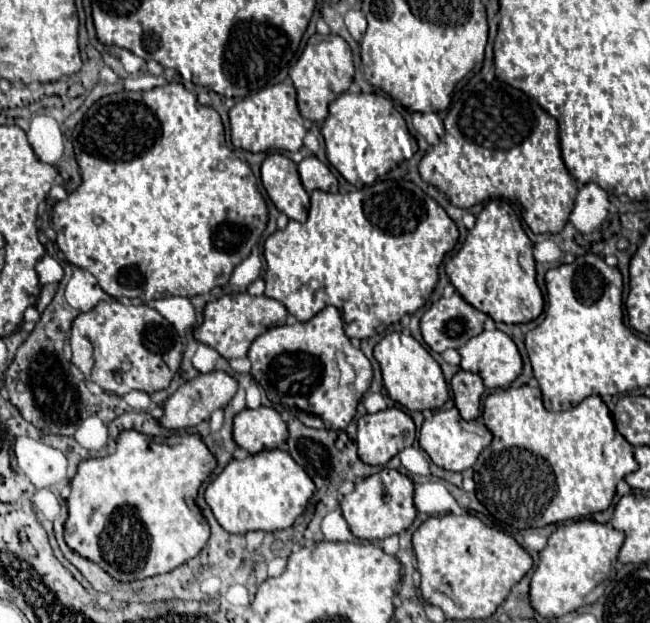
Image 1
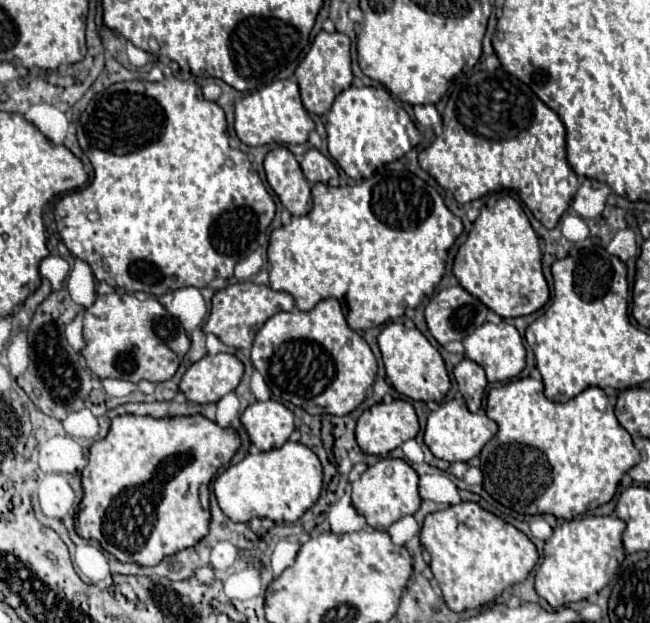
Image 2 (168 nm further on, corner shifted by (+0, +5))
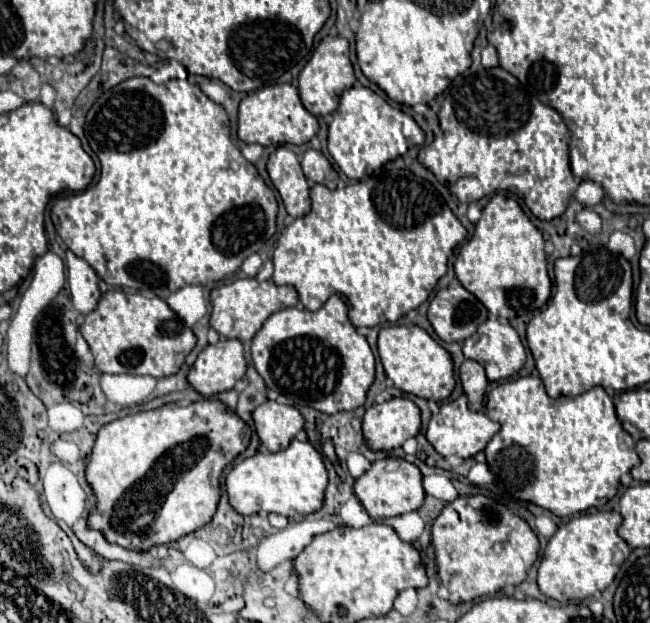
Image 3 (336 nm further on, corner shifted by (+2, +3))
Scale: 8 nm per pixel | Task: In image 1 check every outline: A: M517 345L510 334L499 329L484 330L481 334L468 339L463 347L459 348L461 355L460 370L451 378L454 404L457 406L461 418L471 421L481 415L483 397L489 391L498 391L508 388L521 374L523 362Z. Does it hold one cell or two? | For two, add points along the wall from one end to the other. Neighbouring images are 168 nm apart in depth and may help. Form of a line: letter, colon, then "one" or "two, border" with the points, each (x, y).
A: two, border (460, 370), (474, 372), (480, 378), (487, 391)

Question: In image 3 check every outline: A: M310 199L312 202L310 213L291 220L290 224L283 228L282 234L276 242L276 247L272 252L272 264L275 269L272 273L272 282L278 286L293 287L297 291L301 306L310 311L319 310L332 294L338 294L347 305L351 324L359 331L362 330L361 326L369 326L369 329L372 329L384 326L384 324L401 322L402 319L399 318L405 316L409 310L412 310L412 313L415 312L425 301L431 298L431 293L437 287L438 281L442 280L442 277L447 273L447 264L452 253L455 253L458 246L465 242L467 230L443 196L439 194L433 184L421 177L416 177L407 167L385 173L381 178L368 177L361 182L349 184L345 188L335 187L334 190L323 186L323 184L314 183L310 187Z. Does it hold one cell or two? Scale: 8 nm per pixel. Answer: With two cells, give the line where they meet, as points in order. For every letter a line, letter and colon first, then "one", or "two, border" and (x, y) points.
A: one

